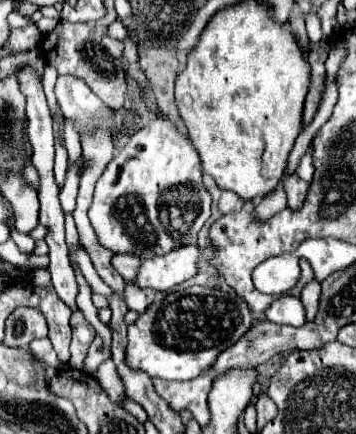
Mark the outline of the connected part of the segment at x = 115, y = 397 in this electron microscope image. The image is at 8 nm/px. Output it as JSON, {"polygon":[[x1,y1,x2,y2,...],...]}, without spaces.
{"polygon":[[112,359,104,361,104,363,96,369,96,373,92,373,92,375,94,375,94,379,98,379,98,383,102,385,102,389,108,393,108,397,110,397,114,403,118,403,118,401,124,397,124,387,122,387,122,383,120,383,120,379,118,379,118,373,116,373,116,367,114,367]]}

